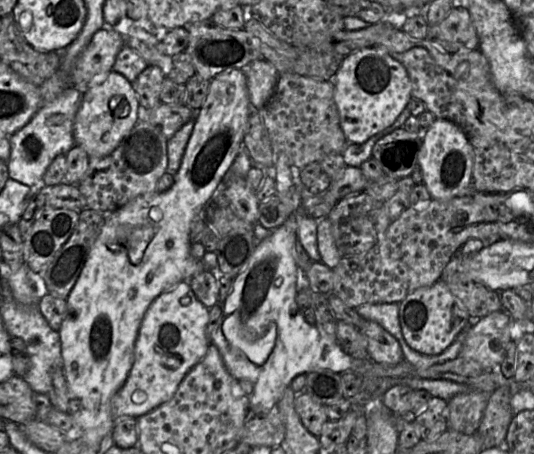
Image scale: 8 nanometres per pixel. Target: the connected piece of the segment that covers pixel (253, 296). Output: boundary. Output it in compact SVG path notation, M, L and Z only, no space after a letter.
M292 216L257 243L245 267L233 279L232 289L221 304L222 316L211 334L210 343L217 347L230 375L237 381L246 380L251 384L251 409L271 409L277 406L284 390L297 375L318 370L329 370L341 375L351 370L351 357L337 340L332 340L326 332L320 331L315 325L308 324L295 302L299 270L294 258L296 241L296 222Z

